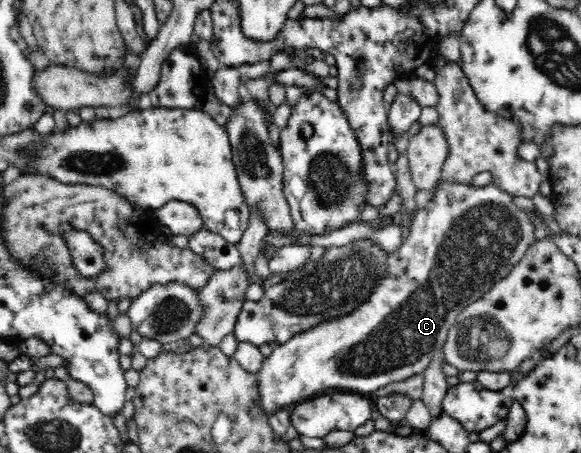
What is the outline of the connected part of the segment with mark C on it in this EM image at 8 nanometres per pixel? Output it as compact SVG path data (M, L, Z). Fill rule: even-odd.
M440 178L435 187L432 197L428 199L428 202L424 207L416 210L412 217L414 223L412 223L412 231L410 231L410 239L406 242L404 247L400 246L400 249L394 250L390 257L388 257L388 273L382 281L376 283L376 289L372 291L372 295L368 297L366 303L362 303L360 307L356 307L352 313L348 315L339 316L338 319L332 319L328 323L320 323L316 327L312 327L310 331L306 333L300 333L300 335L294 335L290 341L282 343L282 345L276 345L272 350L272 353L263 359L261 368L256 372L258 396L261 397L261 409L265 412L268 418L275 415L280 411L290 411L293 407L301 402L315 398L314 393L324 393L328 389L338 389L340 394L346 392L347 394L361 394L372 393L376 391L378 387L384 387L392 381L402 381L404 377L410 377L410 375L416 375L420 371L424 371L426 366L432 362L434 355L442 354L443 343L447 338L450 328L454 325L458 314L467 306L470 305L476 299L480 299L486 291L488 291L494 283L506 277L510 273L510 270L518 263L518 260L525 253L526 248L533 245L536 242L536 229L533 228L533 224L529 222L528 215L525 211L520 211L518 207L514 207L510 203L510 197L506 192L502 192L500 188L496 188L496 185L490 183L486 187L472 187L471 184L463 184L450 182L446 178Z

